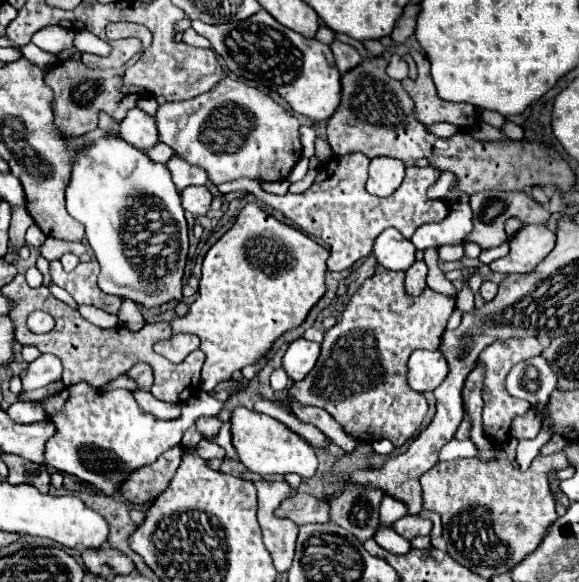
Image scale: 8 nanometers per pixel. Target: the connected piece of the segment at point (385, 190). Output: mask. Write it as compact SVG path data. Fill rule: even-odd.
M372 158L370 160L370 176L366 182L366 190L372 196L390 196L404 180L404 162L398 158Z

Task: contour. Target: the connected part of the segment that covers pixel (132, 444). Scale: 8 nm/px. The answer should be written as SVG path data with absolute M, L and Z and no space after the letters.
M78 382L58 394L34 400L32 404L40 404L46 418L56 426L54 436L46 442L44 464L80 478L112 498L122 498L120 486L134 470L152 464L160 454L178 446L182 434L196 422L198 416L216 416L222 408L222 402L200 390L194 398L182 404L180 418L156 420L152 414L138 408L130 390L100 392L88 382Z

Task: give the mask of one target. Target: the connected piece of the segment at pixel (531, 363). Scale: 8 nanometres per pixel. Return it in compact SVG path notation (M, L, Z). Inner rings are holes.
M542 356L528 358L518 362L508 378L506 388L514 398L528 400L534 410L542 410L556 388L556 374L550 370L548 362Z

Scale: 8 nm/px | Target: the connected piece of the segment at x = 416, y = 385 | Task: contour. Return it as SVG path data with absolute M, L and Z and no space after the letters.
M414 350L408 360L408 382L418 392L434 390L442 384L446 374L448 366L440 350Z

